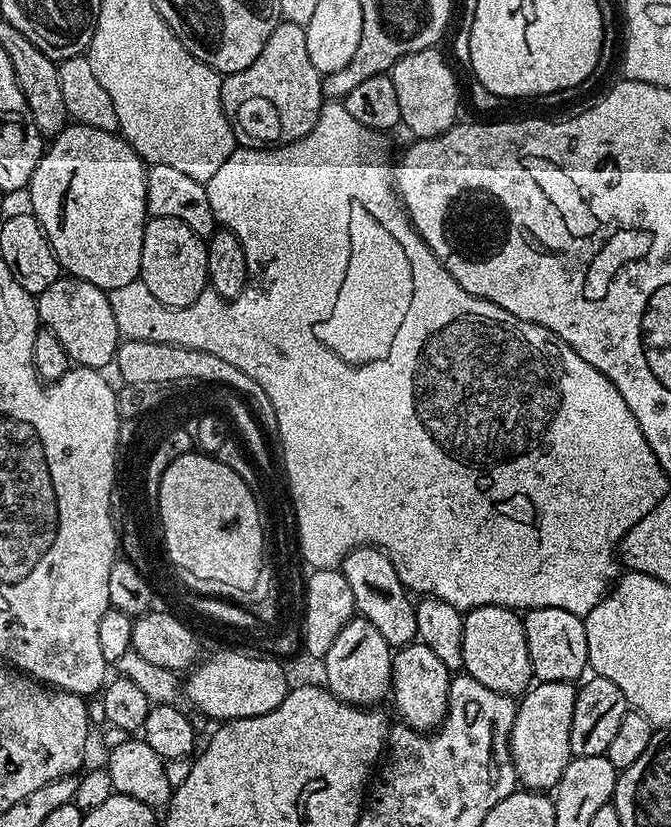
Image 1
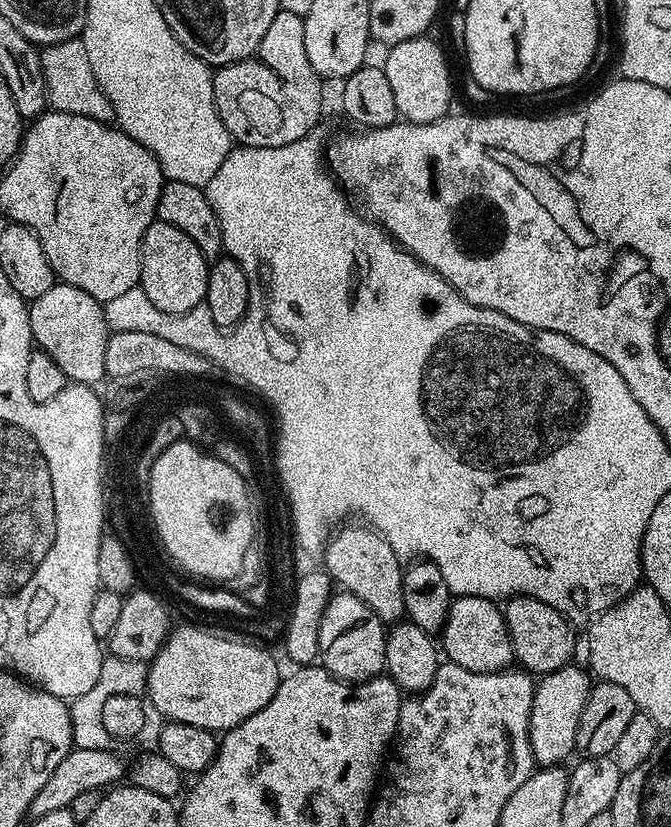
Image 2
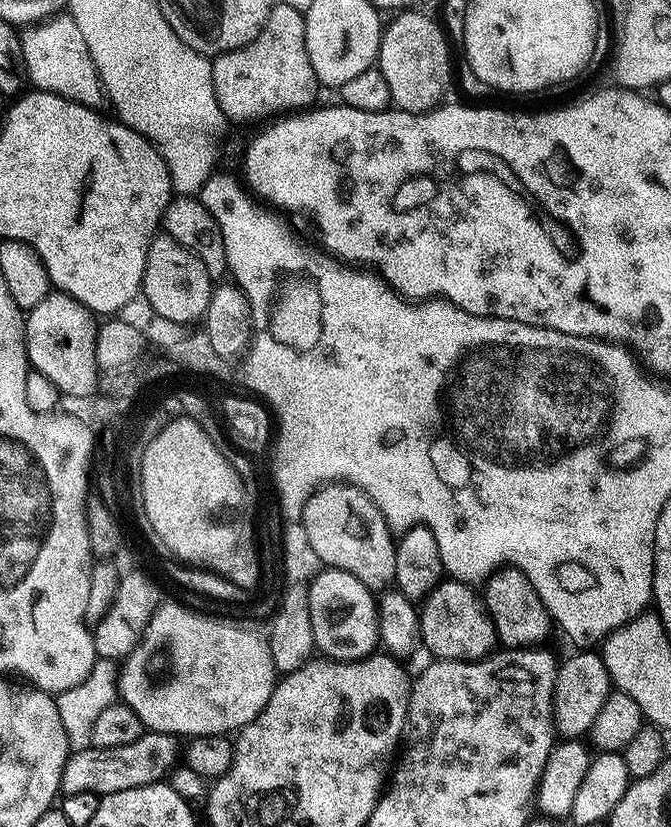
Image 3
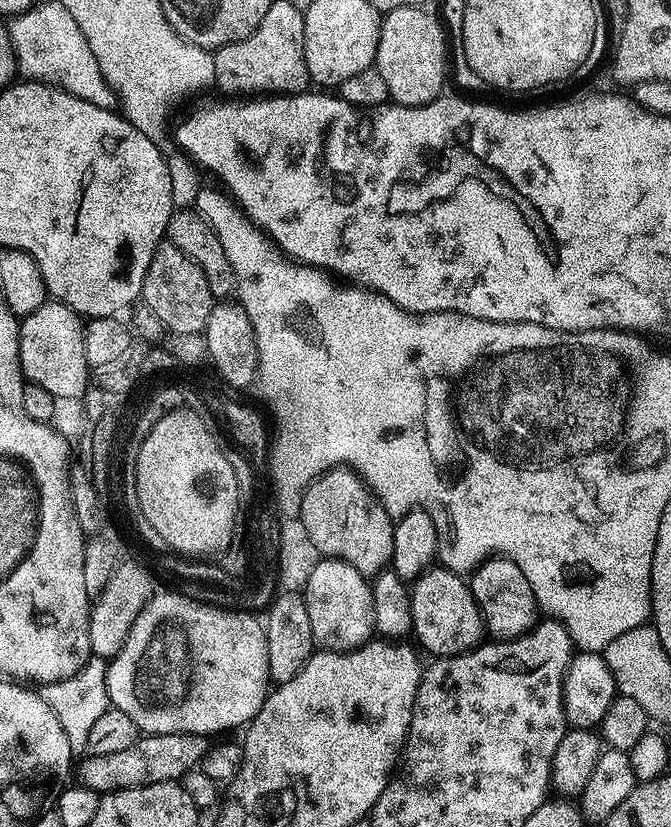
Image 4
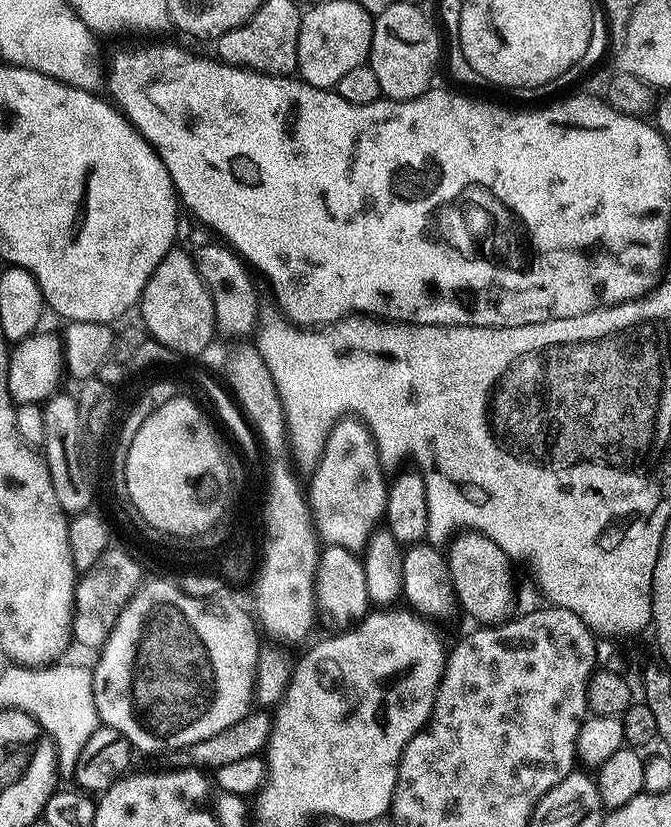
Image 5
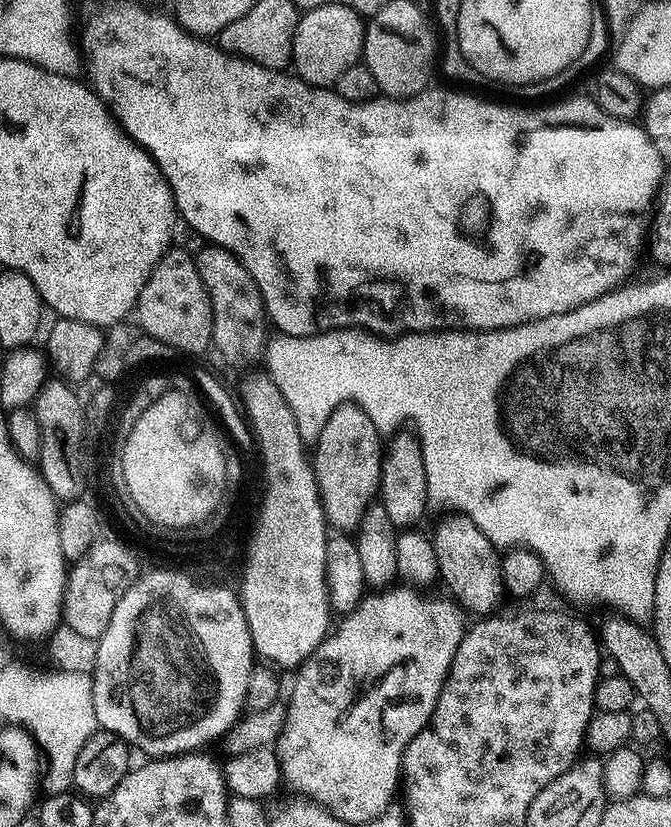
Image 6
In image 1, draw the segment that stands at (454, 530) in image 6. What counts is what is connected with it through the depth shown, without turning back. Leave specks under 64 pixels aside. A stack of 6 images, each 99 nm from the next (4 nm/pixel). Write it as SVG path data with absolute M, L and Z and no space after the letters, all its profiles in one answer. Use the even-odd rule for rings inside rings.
M530 608L523 613L522 619L526 630L526 650L530 650L532 675L539 683L570 684L579 681L589 671L586 626L581 617L570 614L570 610Z

